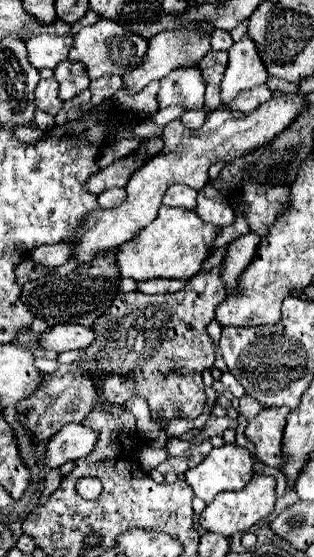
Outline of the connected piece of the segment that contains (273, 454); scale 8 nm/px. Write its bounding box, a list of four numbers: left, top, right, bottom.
[245,406,289,470]

